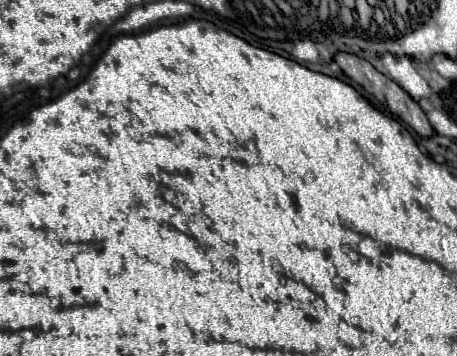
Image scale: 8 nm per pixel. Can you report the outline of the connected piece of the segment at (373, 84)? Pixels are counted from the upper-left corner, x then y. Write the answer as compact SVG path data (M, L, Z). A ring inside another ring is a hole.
M336 52L336 54L334 54L334 62L342 68L342 72L344 72L348 78L352 78L352 80L358 82L366 92L370 92L374 98L378 98L392 114L396 114L398 118L402 118L402 120L404 120L408 126L412 126L420 136L432 136L432 134L434 134L434 128L430 126L430 122L428 122L424 110L418 106L418 102L416 102L410 94L406 94L406 90L402 90L394 80L390 80L390 78L386 78L382 72L378 72L368 60L360 58L360 56L356 56L356 54L350 54L350 52Z

